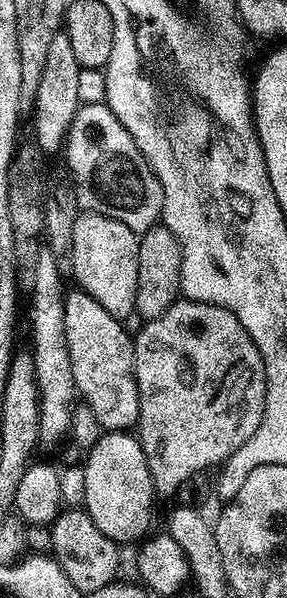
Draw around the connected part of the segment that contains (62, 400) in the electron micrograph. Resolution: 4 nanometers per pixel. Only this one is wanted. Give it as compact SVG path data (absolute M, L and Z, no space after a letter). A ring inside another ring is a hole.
M42 247L38 258L37 277L33 290L28 295L30 301L31 328L30 353L36 372L38 405L40 406L40 430L38 443L44 449L56 445L64 436L69 435L72 415L76 406L77 388L72 375L72 362L68 353L67 335L64 331L64 302L66 301L64 277L56 266L55 256L49 247Z

